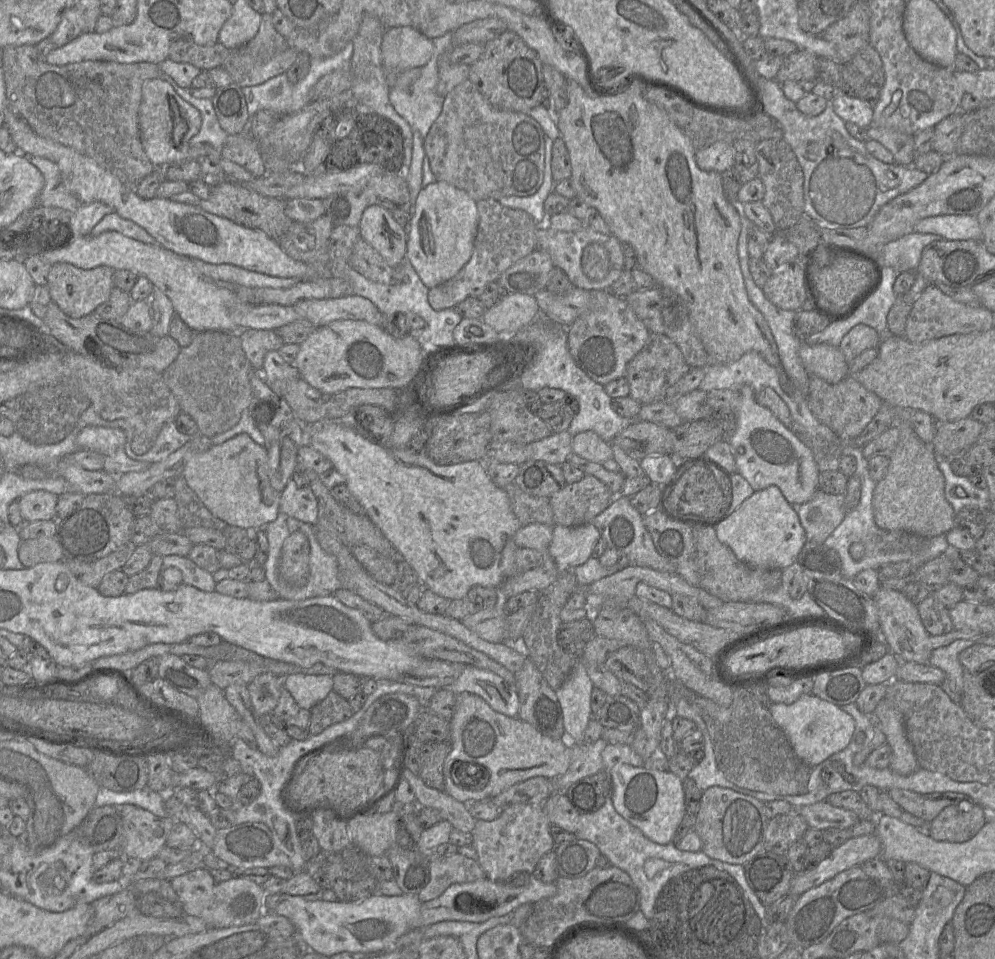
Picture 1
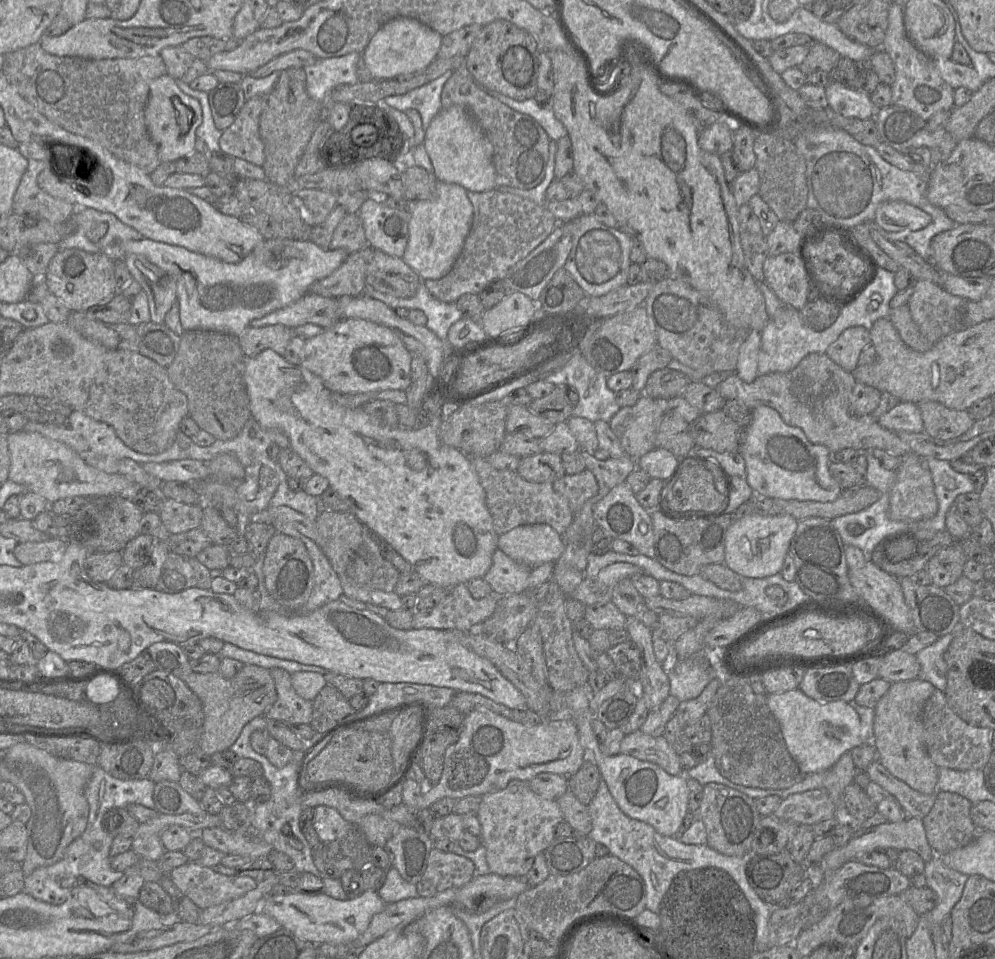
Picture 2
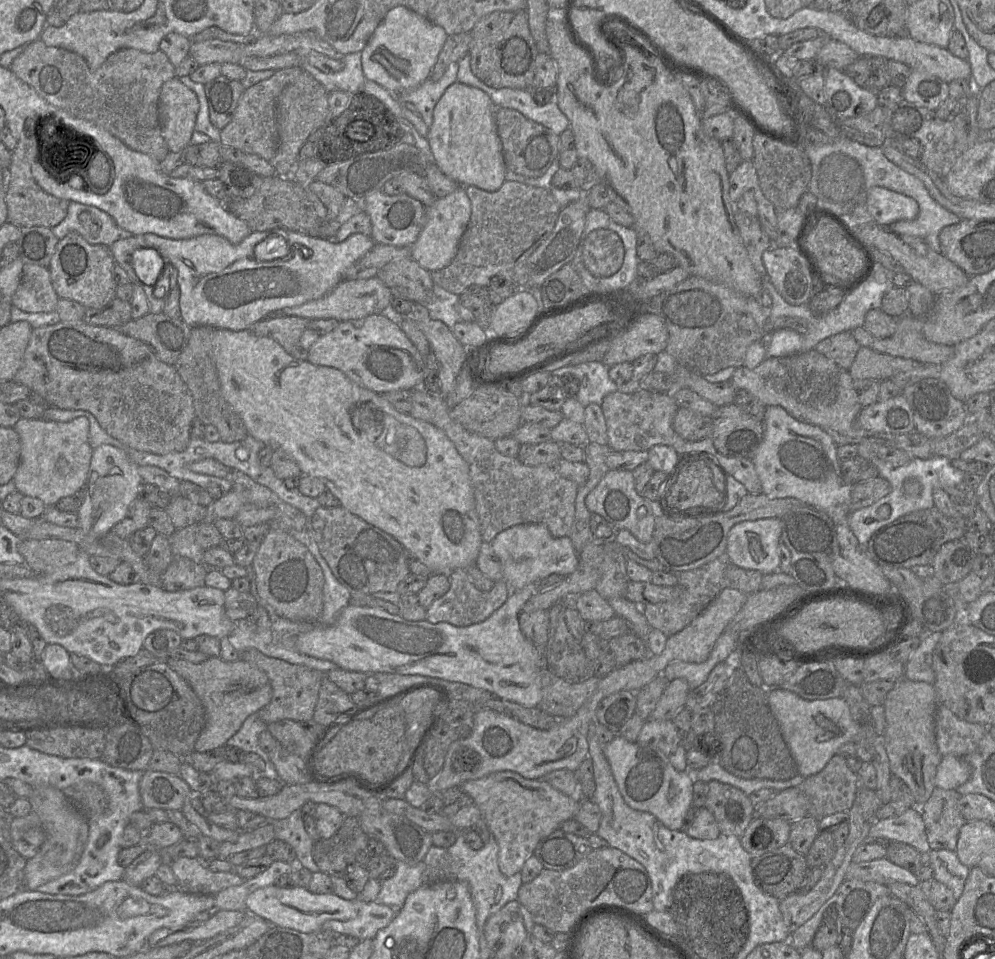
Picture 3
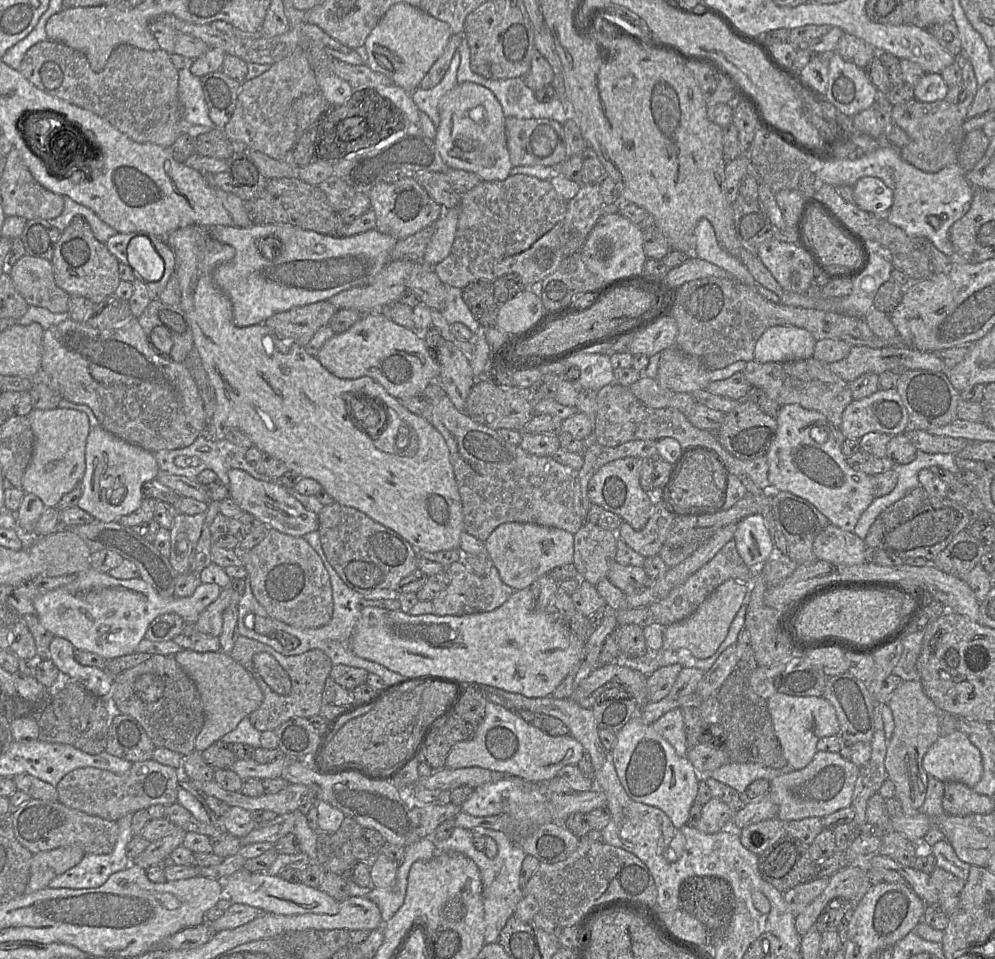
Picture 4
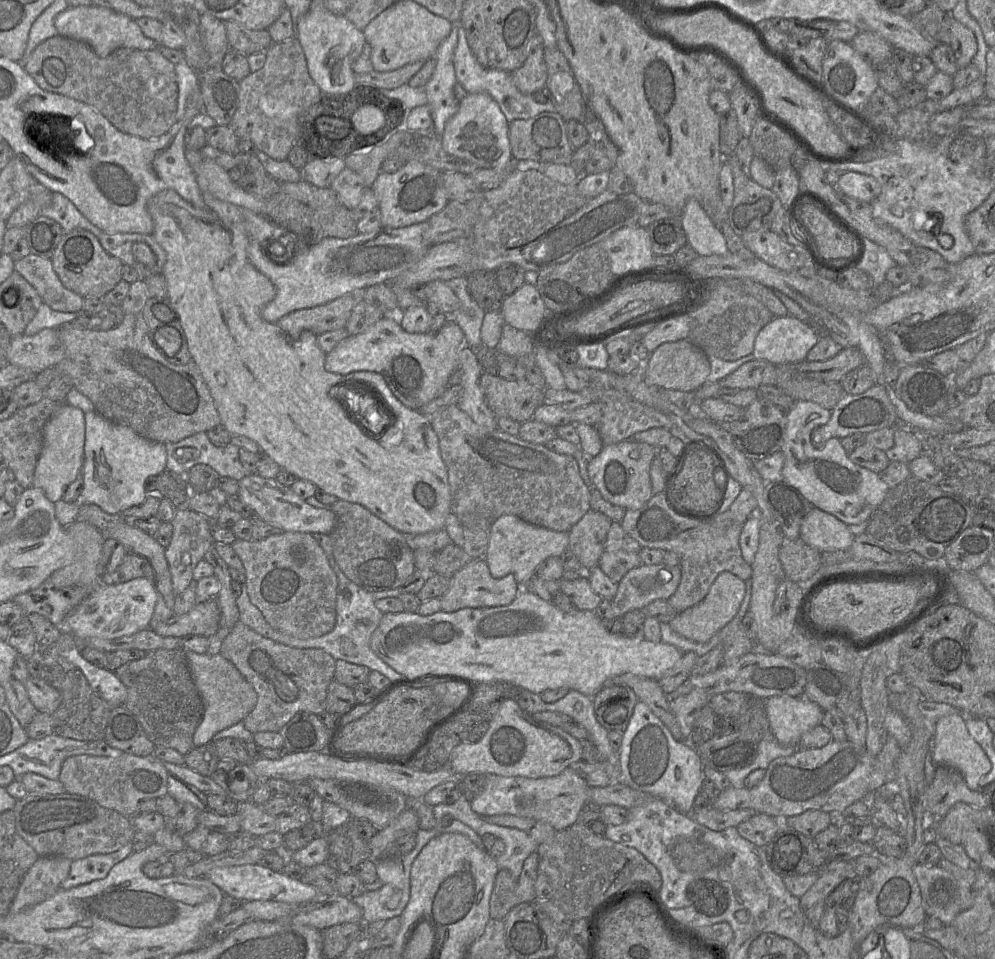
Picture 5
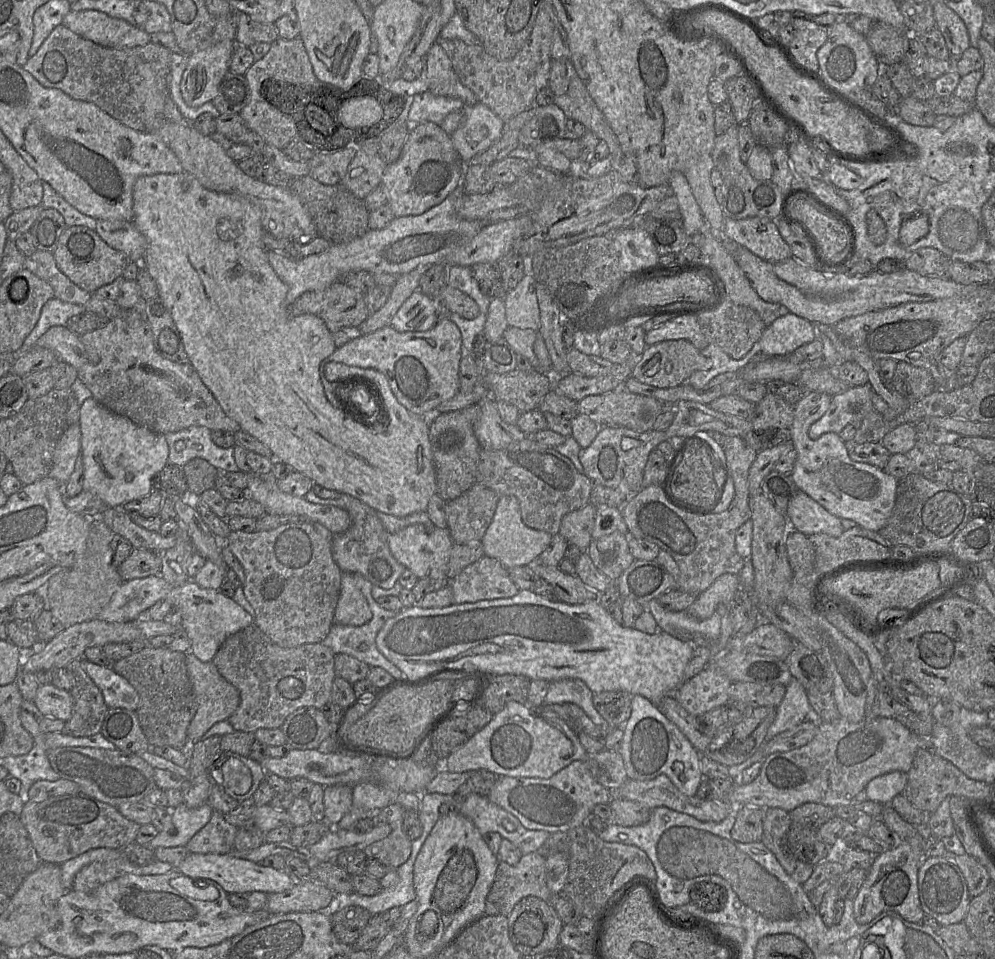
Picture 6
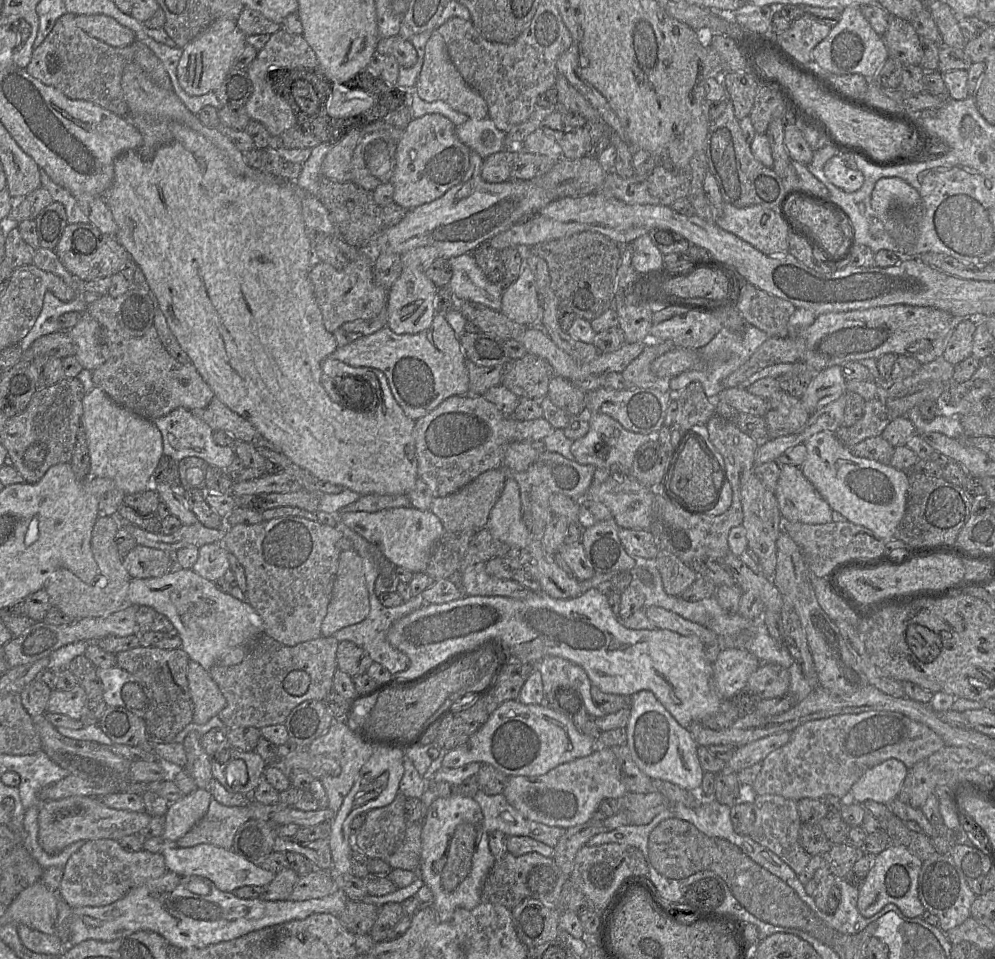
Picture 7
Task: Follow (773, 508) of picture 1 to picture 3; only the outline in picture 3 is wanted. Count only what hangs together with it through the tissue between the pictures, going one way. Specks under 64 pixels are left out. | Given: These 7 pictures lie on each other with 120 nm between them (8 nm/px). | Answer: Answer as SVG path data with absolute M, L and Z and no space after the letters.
M780 518L743 521L728 534L726 553L730 563L763 575L779 570L779 543L782 535Z

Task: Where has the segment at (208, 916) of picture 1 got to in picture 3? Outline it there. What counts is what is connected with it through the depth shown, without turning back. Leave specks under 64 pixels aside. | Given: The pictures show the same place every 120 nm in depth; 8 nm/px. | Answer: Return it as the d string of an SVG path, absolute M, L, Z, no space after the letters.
M181 857L171 862L171 869L177 879L177 888L194 894L216 895L231 886L239 886L244 879L232 872L213 872L204 867L198 858Z

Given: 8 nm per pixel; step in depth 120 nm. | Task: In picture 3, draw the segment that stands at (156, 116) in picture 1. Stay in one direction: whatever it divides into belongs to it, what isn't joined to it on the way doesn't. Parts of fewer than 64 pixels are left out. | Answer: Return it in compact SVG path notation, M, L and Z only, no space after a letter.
M174 77L162 85L158 114L162 136L170 152L179 152L191 144L198 111L196 94L179 78Z

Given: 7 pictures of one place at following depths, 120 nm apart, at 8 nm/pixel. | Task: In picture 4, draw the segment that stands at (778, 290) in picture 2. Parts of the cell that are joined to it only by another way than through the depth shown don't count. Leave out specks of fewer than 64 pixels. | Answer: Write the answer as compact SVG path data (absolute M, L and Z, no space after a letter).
M766 240L760 244L757 256L784 291L804 294L813 284L814 265L795 242Z

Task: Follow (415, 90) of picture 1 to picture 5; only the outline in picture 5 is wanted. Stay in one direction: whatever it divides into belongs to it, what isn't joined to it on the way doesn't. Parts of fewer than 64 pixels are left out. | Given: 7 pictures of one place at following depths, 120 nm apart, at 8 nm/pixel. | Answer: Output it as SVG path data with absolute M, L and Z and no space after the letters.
M460 20L451 23L449 36L439 45L434 59L436 67L434 73L425 86L430 113L434 122L434 130L441 137L447 121L453 117L459 109L459 100L455 96L456 84L453 54L458 40L458 28Z

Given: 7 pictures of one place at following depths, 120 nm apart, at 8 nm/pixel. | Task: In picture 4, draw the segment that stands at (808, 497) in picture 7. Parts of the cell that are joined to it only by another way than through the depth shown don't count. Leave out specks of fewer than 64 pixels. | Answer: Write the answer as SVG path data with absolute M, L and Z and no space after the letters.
M830 523L815 538L813 553L819 560L844 565L866 562L865 542L854 532L848 532Z

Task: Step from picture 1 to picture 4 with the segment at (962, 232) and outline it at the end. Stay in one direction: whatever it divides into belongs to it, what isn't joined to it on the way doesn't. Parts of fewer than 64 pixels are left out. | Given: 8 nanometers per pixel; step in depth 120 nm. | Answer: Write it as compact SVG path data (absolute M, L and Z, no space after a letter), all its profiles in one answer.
M862 177L852 189L857 207L875 216L883 216L893 204L893 191L877 177Z

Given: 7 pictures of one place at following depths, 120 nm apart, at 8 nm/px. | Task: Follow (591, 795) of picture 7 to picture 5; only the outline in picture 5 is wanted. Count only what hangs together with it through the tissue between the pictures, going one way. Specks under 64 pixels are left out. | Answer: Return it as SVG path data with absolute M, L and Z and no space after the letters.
M570 767L552 777L526 778L487 775L485 789L472 801L472 810L482 817L492 815L514 815L545 822L556 831L569 828L577 822L583 806L589 801L589 786Z

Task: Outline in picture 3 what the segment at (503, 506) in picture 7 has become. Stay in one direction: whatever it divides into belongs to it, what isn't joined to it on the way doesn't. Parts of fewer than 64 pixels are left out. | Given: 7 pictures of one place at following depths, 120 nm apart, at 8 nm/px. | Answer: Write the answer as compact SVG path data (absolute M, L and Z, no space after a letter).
M525 523L512 526L498 533L491 545L500 560L503 579L512 590L538 583L551 574L566 577L579 566L578 553L570 537L554 537L543 524Z

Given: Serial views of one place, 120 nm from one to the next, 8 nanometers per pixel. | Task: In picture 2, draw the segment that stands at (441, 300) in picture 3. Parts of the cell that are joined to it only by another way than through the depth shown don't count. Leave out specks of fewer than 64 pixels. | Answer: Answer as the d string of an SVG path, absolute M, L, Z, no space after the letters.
M423 281L420 282L415 295L409 298L395 297L369 287L366 287L364 294L382 301L394 310L406 308L423 311L427 316L426 327L443 341L447 341L451 325L465 317L455 303L446 303L433 297Z

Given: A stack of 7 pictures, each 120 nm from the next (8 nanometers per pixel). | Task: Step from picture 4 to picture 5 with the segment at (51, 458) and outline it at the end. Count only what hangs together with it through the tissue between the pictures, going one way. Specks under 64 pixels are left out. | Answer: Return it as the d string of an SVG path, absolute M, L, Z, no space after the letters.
M63 403L47 421L43 430L43 446L33 477L33 487L40 488L52 503L61 500L67 487L82 471L84 463L85 413Z

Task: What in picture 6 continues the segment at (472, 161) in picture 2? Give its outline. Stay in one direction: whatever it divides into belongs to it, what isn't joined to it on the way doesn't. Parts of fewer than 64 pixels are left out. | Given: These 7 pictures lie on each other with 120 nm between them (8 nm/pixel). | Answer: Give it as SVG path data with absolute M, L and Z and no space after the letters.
M477 102L465 106L464 120L451 139L462 161L468 165L476 154L486 151L500 139L503 127L504 122L489 107Z

